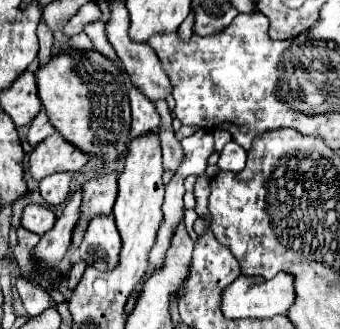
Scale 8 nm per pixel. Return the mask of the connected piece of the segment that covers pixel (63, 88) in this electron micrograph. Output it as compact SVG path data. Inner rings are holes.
M67 44L61 50L35 70L37 96L43 110L55 130L83 152L103 160L119 158L119 154L127 152L127 130L131 128L131 110L121 68L97 50L79 50Z

